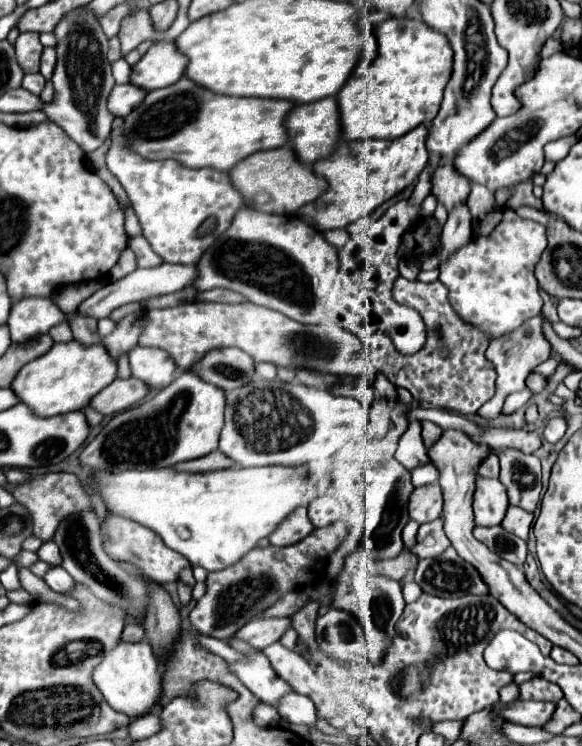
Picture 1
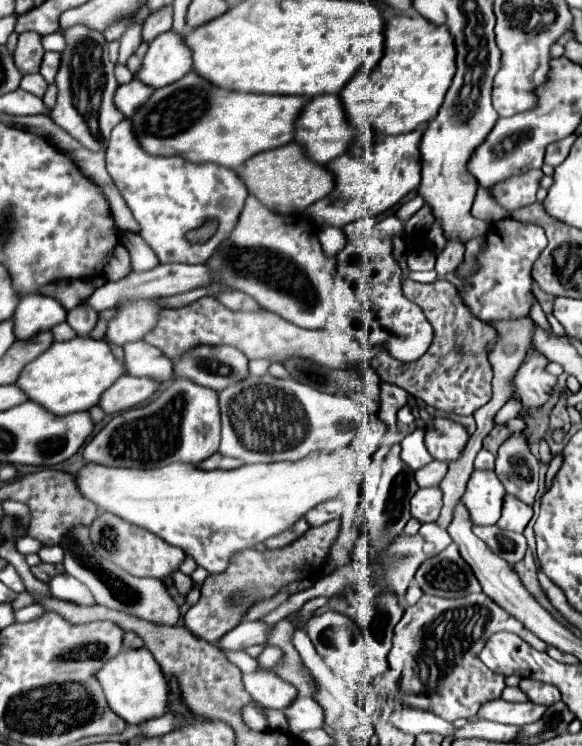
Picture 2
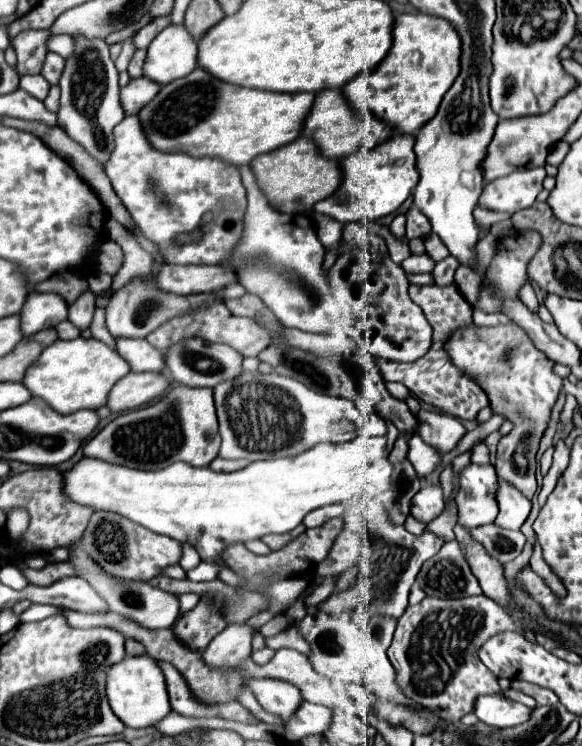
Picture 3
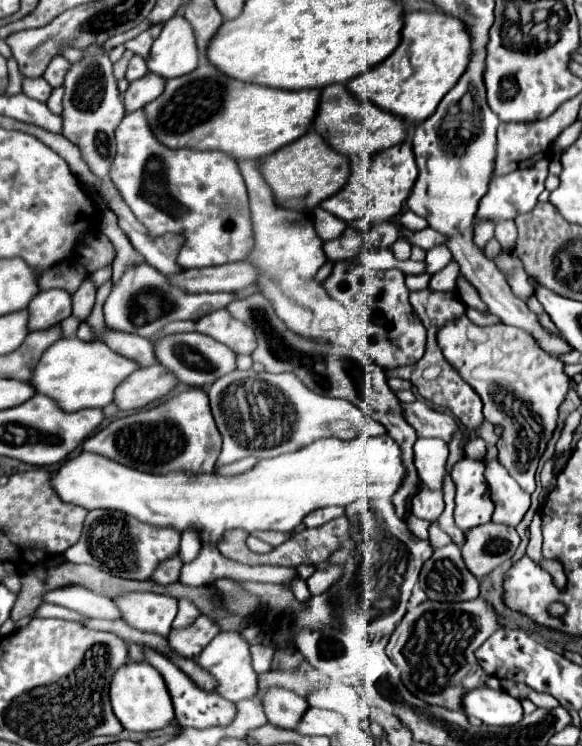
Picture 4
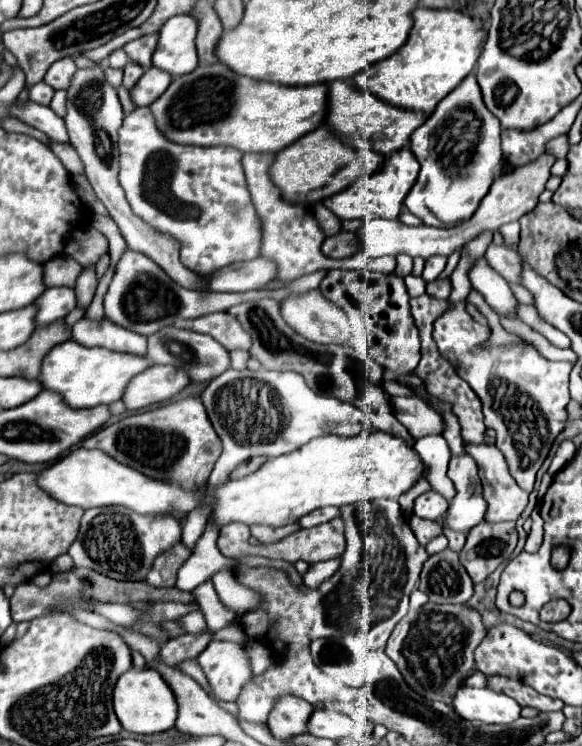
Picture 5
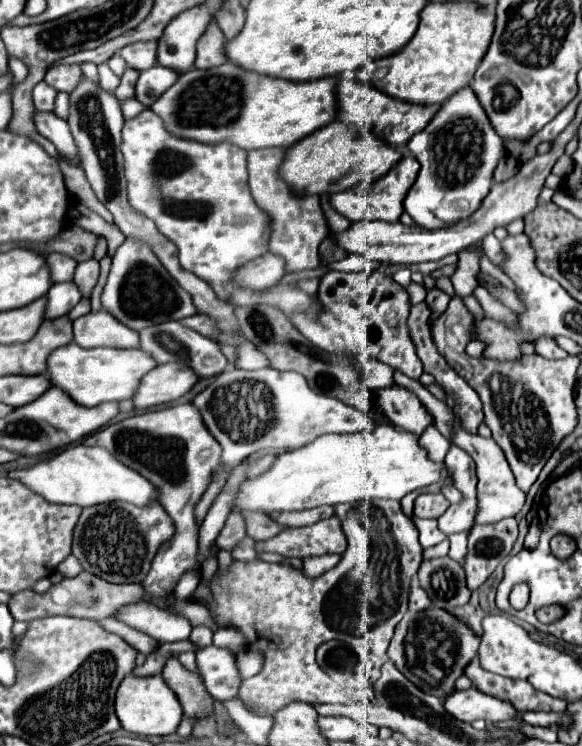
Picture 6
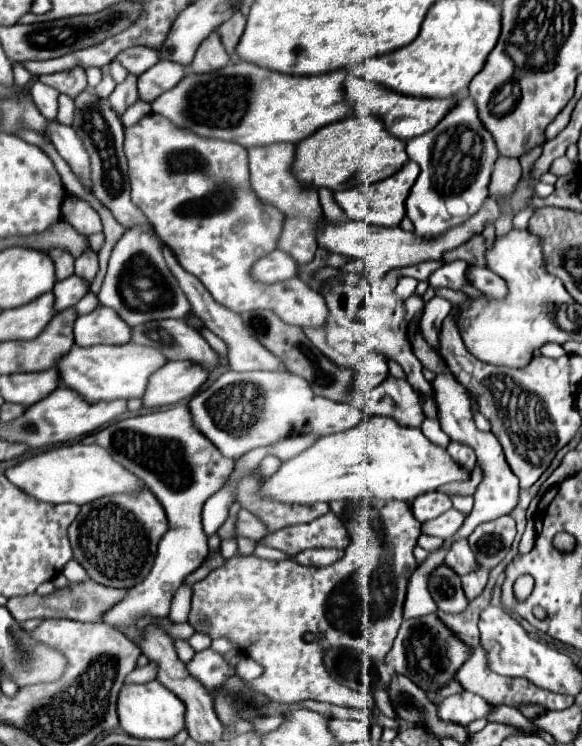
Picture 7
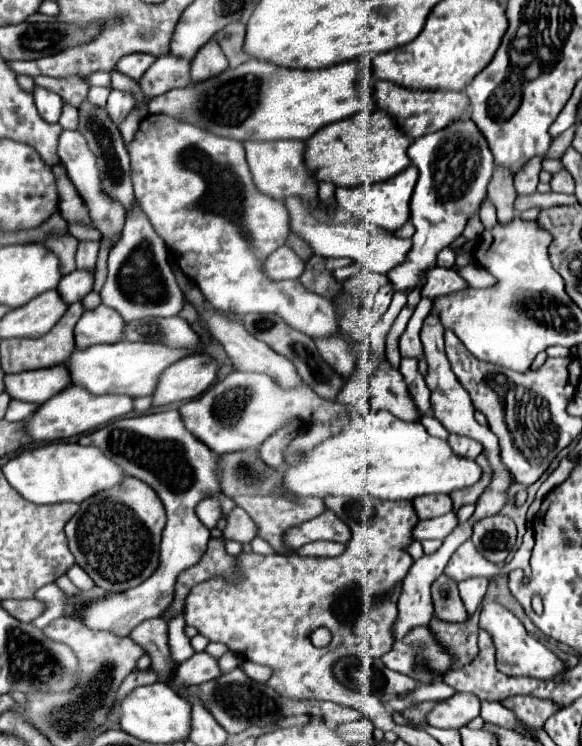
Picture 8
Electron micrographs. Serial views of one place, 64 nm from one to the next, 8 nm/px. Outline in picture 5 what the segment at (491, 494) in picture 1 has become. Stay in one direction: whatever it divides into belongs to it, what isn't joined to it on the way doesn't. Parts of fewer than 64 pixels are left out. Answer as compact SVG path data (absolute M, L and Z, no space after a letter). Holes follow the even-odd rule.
M462 454L450 460L448 478L454 482L456 496L448 510L446 526L458 532L468 532L476 524L484 522L488 504L482 496L482 482L478 476L478 464L472 456Z

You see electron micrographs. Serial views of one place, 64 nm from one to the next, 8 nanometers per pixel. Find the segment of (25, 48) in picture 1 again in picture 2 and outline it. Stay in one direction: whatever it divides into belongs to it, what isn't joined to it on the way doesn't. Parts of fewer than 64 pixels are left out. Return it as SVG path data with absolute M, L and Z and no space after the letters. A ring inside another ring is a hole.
M22 32L18 36L18 46L14 50L14 60L16 60L16 66L22 74L38 72L40 62L42 62L42 54L44 54L44 48L40 44L40 34Z

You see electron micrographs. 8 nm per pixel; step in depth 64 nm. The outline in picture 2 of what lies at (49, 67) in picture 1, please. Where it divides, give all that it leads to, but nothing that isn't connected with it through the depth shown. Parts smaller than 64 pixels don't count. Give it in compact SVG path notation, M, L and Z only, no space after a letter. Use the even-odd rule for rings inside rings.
M46 52L44 54L44 60L42 60L42 68L40 68L40 74L44 76L44 80L50 84L54 82L54 76L58 72L58 66L60 66L60 54L58 52Z

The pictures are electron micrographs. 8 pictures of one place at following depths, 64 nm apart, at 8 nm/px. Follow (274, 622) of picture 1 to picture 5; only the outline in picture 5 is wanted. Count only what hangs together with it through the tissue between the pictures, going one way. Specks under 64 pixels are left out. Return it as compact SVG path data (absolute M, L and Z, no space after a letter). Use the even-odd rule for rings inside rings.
M212 640L198 656L198 664L208 678L212 694L226 702L234 702L254 676L248 654L238 642Z

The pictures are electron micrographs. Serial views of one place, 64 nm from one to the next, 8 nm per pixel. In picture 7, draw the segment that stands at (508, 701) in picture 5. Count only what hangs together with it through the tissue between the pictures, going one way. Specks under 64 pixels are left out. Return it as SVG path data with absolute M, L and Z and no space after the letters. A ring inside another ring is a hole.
M468 690L448 696L440 702L440 716L444 716L444 720L452 720L464 726L478 718L488 718L492 712L494 706L490 702L482 700L478 694L472 694Z

